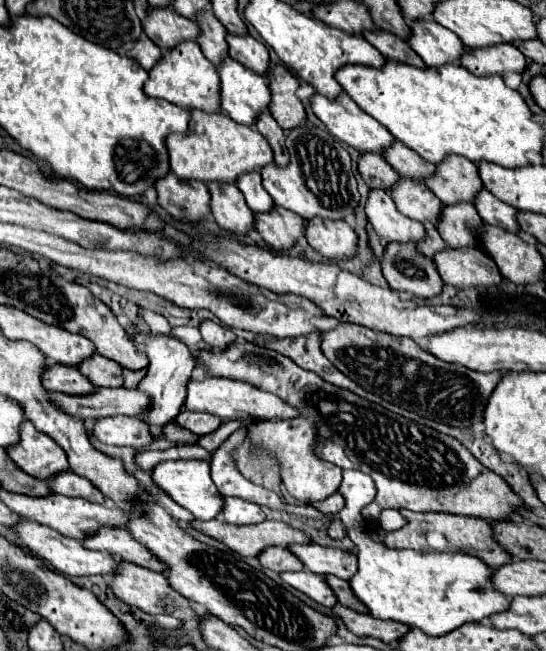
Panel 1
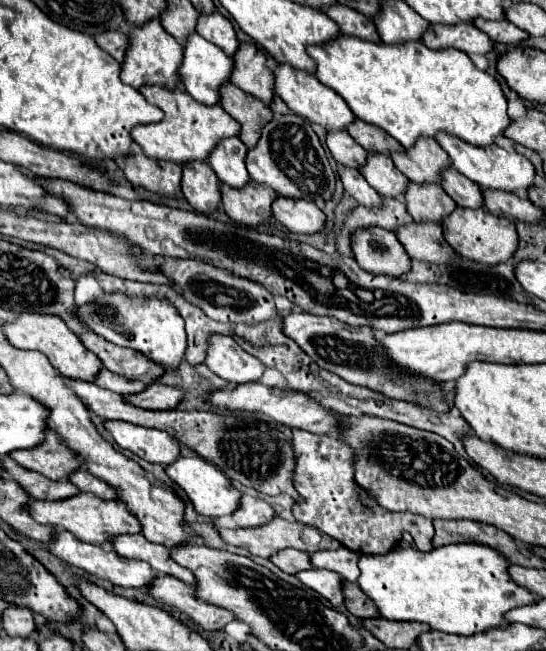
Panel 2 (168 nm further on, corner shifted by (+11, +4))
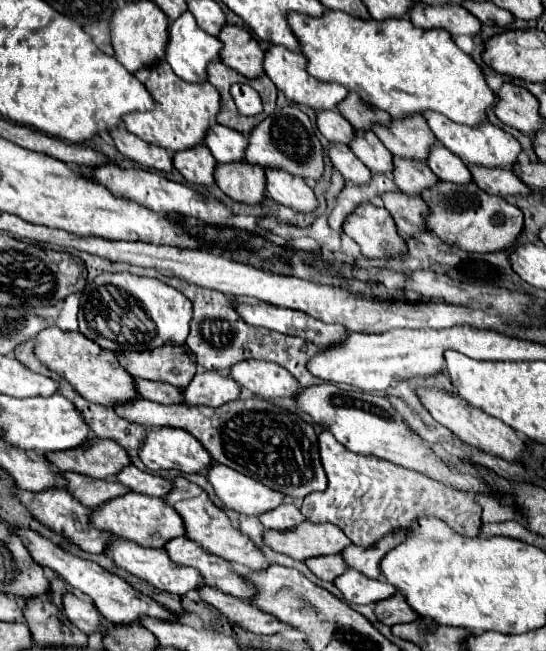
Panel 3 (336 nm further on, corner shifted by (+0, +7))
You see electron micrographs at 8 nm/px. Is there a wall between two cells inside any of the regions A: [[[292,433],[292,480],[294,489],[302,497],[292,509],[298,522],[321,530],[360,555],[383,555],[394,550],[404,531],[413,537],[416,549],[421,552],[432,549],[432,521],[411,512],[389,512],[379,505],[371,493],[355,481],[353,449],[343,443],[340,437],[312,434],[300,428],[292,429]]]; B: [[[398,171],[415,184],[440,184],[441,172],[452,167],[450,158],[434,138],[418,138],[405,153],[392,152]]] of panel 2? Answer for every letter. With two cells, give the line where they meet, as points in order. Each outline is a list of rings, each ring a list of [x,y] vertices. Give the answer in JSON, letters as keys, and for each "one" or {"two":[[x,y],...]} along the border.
{"A":"one","B":"one"}

